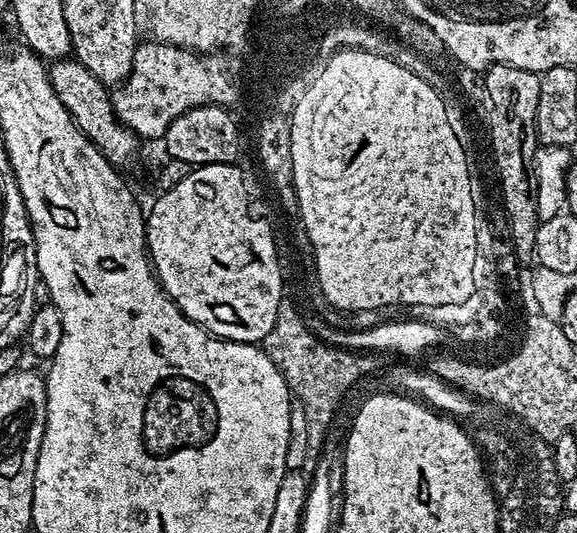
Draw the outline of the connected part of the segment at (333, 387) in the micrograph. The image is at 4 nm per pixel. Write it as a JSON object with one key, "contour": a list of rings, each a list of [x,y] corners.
{"contour":[[[284,298],[277,310],[277,322],[273,322],[273,330],[265,334],[261,342],[263,353],[277,366],[277,370],[285,378],[287,388],[292,397],[305,408],[308,419],[308,454],[318,458],[322,454],[319,447],[319,436],[323,434],[323,424],[327,424],[327,416],[331,416],[331,408],[344,403],[347,391],[358,382],[380,367],[380,357],[366,351],[351,351],[336,348],[312,334],[298,314],[296,305]]]}

